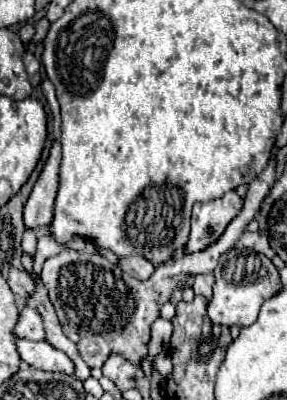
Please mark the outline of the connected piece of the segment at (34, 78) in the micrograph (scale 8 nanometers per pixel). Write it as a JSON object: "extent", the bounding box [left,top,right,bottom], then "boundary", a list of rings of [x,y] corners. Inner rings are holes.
{"extent":[23,52,41,86],"boundary":[[[25,52],[23,62],[25,62],[25,68],[27,68],[27,74],[29,74],[31,84],[33,84],[33,86],[39,86],[39,84],[41,84],[41,76],[39,76],[39,72],[41,72],[41,64],[39,64],[39,60],[37,60],[33,54]]]}

